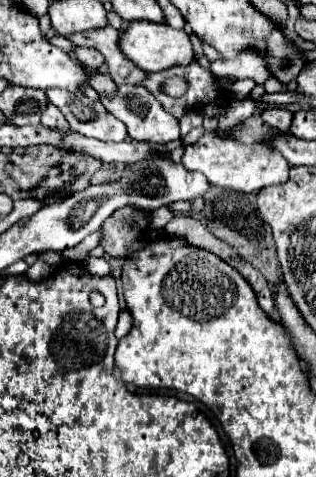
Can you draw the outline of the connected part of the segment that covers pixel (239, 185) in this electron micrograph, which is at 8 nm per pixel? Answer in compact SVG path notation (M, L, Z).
M204 133L194 145L184 149L182 165L188 171L200 171L210 185L240 193L256 193L268 185L280 185L288 181L290 171L290 163L276 149L266 145L244 145L234 139L220 139L212 133Z

